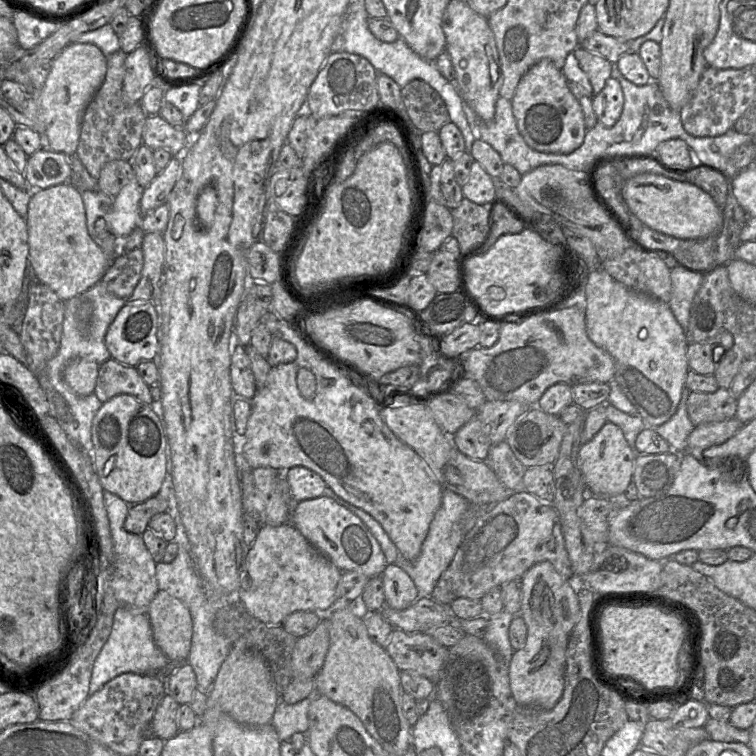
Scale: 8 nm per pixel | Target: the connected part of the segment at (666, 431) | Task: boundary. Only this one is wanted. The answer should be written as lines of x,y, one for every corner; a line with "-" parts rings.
685,387
675,414
666,423
655,428
656,432
669,443
670,451
685,453
688,450
688,438
695,427
687,411
689,393

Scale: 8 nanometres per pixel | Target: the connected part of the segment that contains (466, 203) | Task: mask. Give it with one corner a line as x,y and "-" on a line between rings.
465,197
457,208
451,210
452,236
458,241
460,252
469,250
488,237
488,211
489,203
478,205

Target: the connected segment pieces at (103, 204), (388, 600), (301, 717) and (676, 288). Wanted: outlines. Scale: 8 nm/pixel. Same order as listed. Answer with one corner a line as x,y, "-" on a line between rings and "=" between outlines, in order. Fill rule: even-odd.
137,178
131,179
117,195
106,195
101,191
82,191
82,199
86,212
87,230
93,240
99,245
103,252
113,261
120,253
128,252
142,246
145,231
141,227
143,214
140,208
140,200
143,195
142,187
-
102,217
107,222
107,235
98,238
95,232
95,222
=
387,564
381,578
384,585
385,605
403,610
419,597
419,591
408,573
398,564
=
309,698
295,704
287,704
282,700
278,702
271,724
281,742
289,741
294,733
304,734
307,732
309,706
=
680,264
670,269
672,293
668,304
684,331
688,327
692,301
701,286
704,274

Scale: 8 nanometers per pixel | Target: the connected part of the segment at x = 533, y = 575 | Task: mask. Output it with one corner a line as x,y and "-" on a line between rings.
545,560
534,564
522,577
522,604
518,615
526,623
527,639
523,648
513,652
509,664
509,681
512,695
518,706
551,709
563,694
568,641
580,617
577,584
573,580
565,579
560,575
549,561

